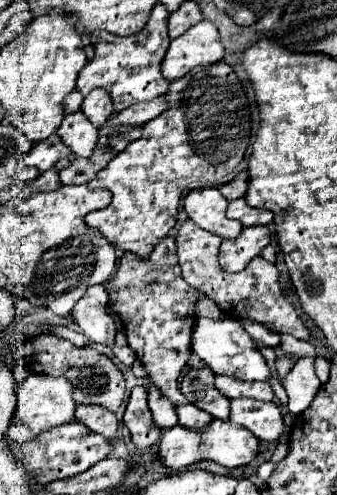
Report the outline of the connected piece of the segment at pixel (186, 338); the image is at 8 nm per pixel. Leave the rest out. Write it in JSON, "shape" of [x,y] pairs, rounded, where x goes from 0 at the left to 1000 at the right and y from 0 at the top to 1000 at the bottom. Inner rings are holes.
{"shape":[[[513,477],[478,481],[460,497],[460,509],[448,509],[442,525],[412,525],[412,517],[389,517],[389,509],[371,509],[353,525],[347,549],[312,574],[312,582],[323,590],[335,630],[347,630],[365,651],[389,707],[407,715],[424,743],[436,747],[436,760],[484,792],[484,800],[519,812],[531,857],[585,869],[620,857],[632,844],[614,832],[591,828],[567,812],[549,812],[525,784],[501,780],[525,776],[531,752],[555,735],[567,711],[567,663],[579,655],[573,618],[579,606],[602,598],[591,586],[567,582],[543,566],[537,541],[525,533]]]}

